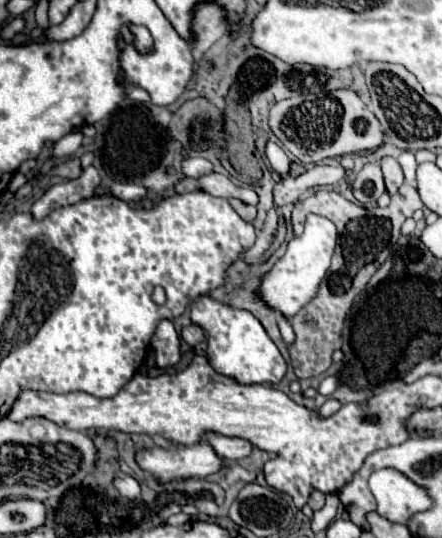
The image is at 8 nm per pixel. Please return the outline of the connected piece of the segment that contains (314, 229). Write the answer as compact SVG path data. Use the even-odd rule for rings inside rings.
M311 214L306 219L305 230L301 237L291 239L287 245L285 255L267 271L261 279L261 285L257 289L257 297L273 311L281 313L285 319L291 319L301 307L305 307L311 297L319 291L319 281L323 281L327 275L336 247L337 229L327 221L327 217Z

